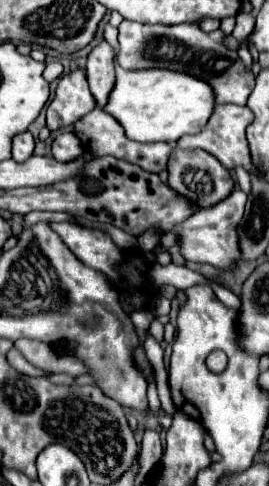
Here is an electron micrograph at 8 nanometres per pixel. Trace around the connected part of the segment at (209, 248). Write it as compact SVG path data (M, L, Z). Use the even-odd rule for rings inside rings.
M234 190L228 198L224 198L224 202L210 208L202 208L184 224L178 224L176 234L180 234L182 256L190 262L206 262L214 268L230 270L240 258L236 226L240 224L240 218L244 214L244 198L246 194L242 190Z

